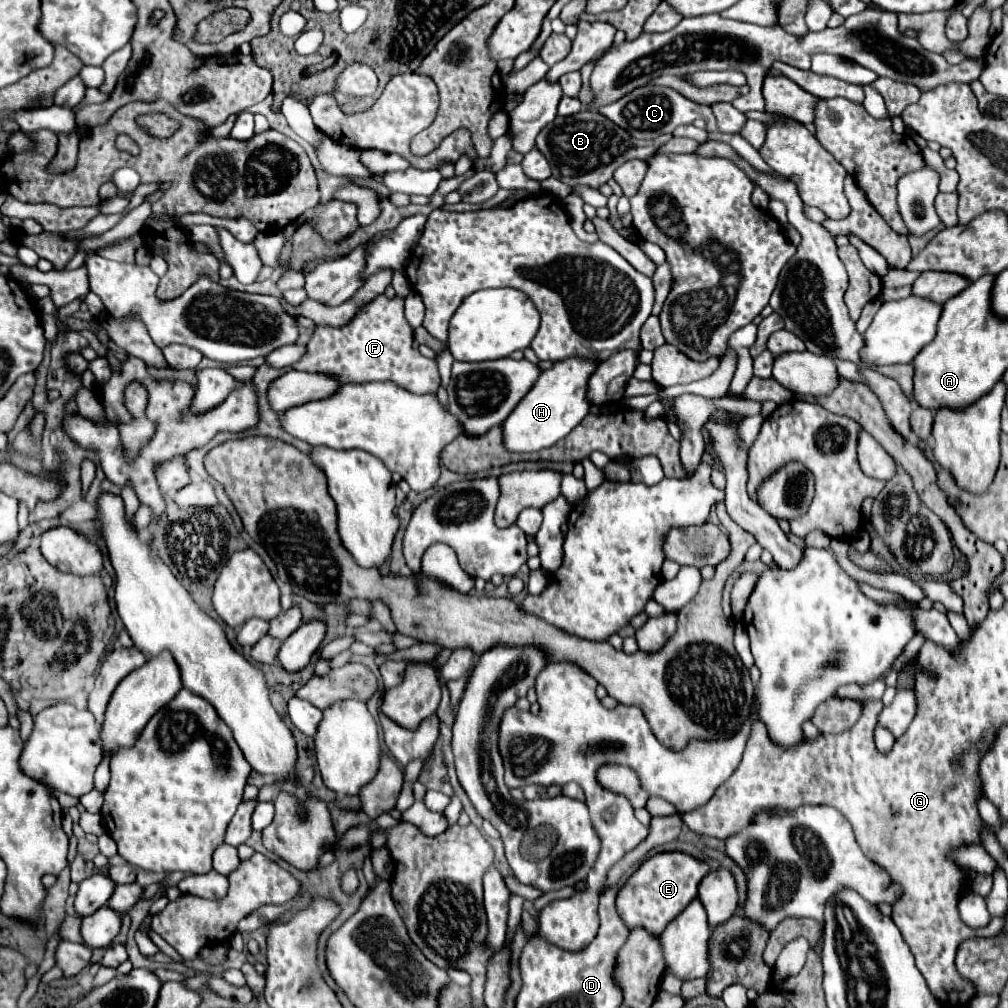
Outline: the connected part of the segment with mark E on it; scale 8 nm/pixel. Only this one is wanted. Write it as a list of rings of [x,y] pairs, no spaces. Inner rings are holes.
[[[662,852],[648,858],[618,892],[616,908],[628,928],[648,928],[654,936],[662,934],[666,924],[678,916],[696,896],[700,880],[710,872],[706,862],[692,858],[686,852]]]

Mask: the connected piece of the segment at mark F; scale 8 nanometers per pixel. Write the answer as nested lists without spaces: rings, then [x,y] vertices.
[[[378,296],[374,302],[364,306],[348,326],[318,326],[314,338],[306,346],[306,354],[294,362],[292,368],[334,374],[344,384],[388,380],[412,394],[436,394],[440,386],[436,360],[424,358],[416,348],[412,348],[412,340],[412,326],[404,316],[404,300],[398,296],[392,300]]]

